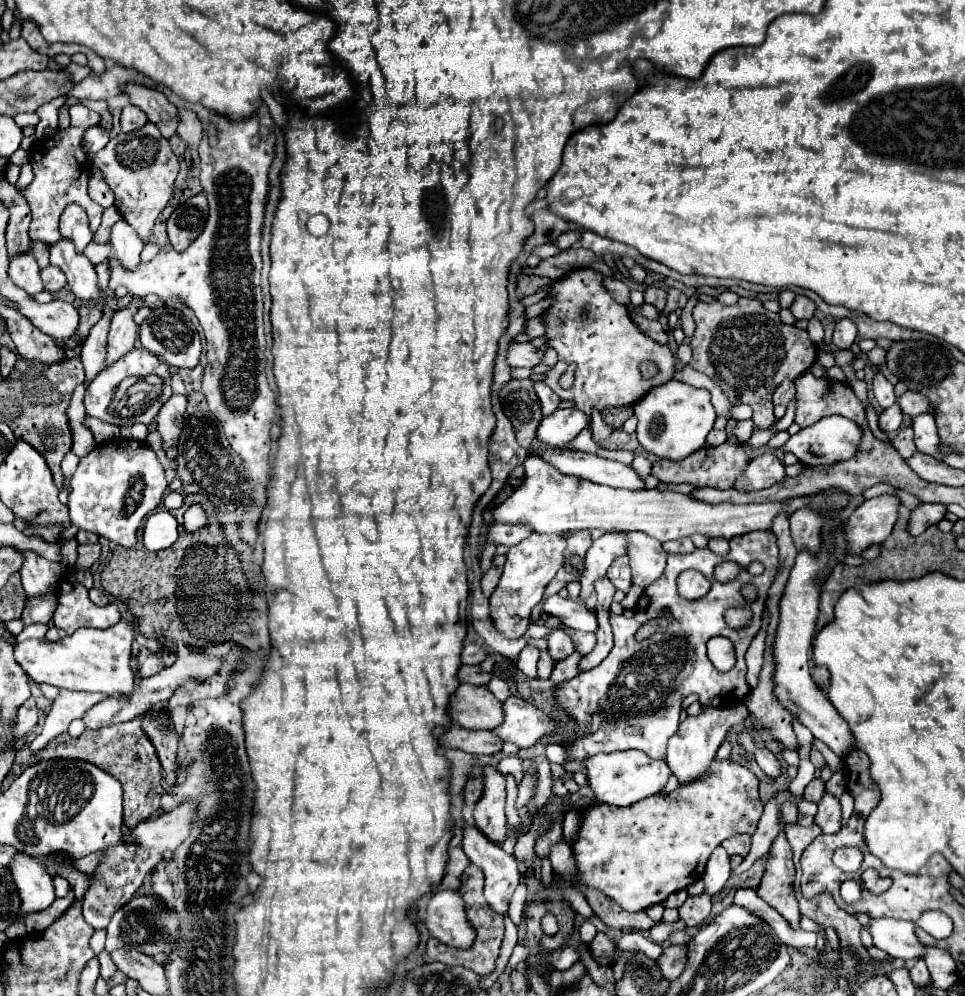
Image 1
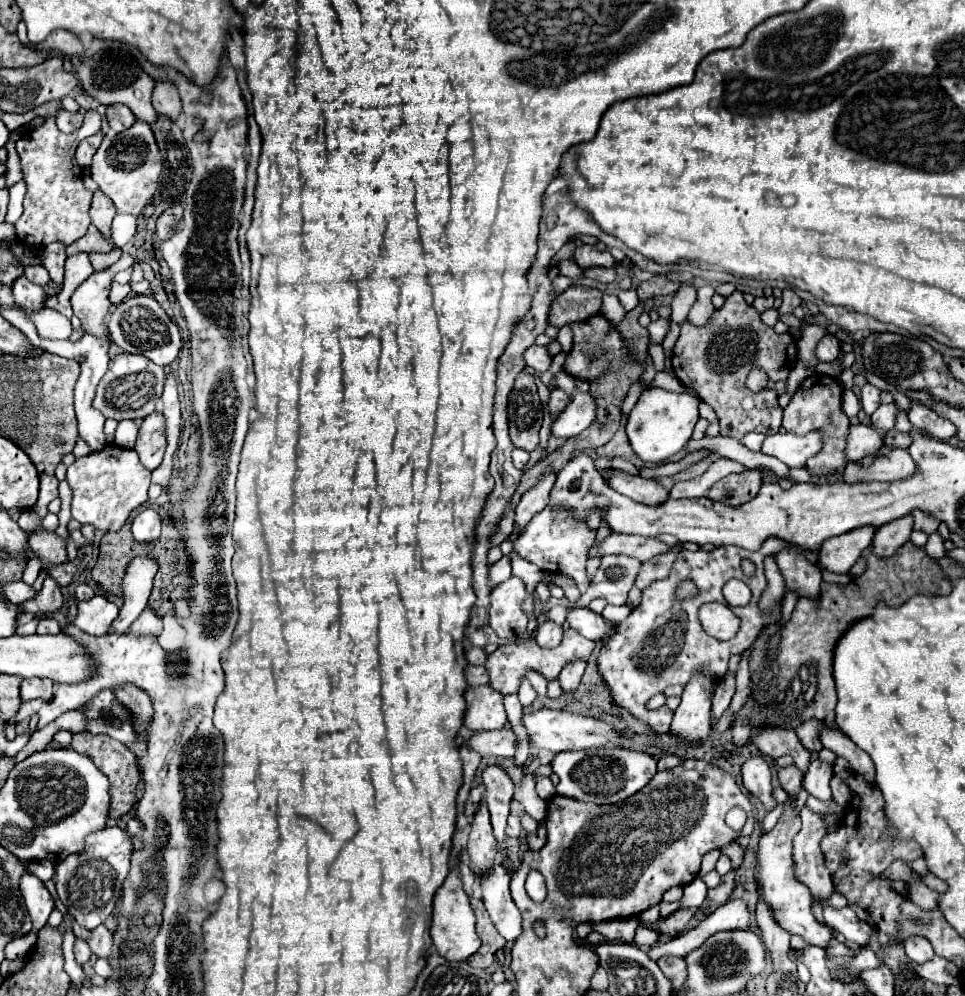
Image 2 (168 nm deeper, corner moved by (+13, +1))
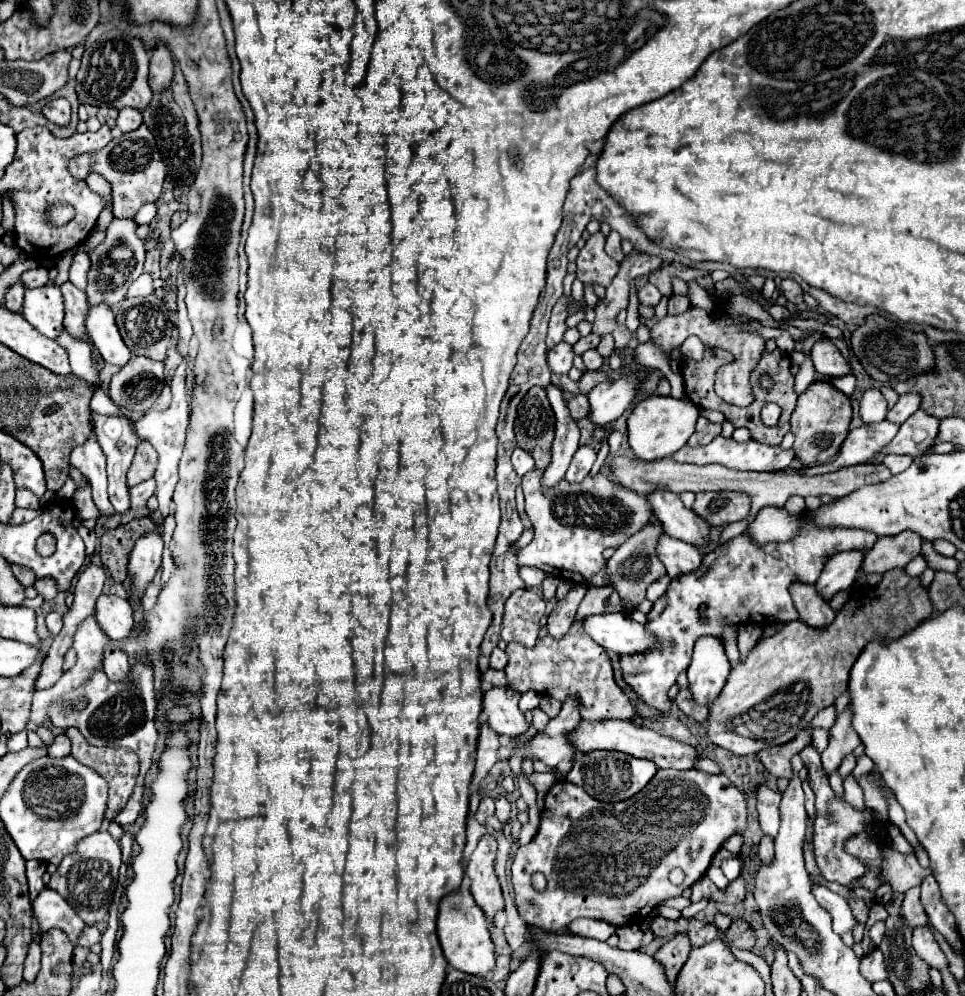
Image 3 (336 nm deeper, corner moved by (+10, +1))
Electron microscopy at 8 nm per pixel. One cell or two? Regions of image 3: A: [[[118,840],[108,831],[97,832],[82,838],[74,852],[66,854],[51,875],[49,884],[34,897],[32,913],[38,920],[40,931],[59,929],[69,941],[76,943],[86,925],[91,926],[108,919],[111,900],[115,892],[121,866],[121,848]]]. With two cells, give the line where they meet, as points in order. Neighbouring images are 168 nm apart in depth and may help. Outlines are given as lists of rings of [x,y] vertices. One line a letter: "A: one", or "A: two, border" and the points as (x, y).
A: two, border (46, 887), (48, 886), (56, 891), (86, 924)

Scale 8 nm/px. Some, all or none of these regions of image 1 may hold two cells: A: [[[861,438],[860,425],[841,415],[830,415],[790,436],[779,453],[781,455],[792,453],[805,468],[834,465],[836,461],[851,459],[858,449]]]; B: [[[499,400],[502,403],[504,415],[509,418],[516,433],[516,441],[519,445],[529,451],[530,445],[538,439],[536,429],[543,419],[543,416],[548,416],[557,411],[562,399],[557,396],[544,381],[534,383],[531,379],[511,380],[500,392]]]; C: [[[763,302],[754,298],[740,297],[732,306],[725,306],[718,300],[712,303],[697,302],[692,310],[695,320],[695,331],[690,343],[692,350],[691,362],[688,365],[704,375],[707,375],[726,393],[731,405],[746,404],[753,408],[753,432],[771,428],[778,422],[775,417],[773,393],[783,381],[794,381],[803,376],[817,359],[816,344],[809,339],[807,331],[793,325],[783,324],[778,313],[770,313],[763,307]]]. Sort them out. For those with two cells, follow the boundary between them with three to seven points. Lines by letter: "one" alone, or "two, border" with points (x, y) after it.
A: one
B: two, border (534, 383), (534, 393), (544, 415)
C: one

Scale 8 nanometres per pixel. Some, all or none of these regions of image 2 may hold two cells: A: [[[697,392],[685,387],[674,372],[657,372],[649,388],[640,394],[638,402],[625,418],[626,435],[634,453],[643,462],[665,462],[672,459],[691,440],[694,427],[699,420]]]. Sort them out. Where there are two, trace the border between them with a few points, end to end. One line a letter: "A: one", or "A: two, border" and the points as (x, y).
A: two, border (649, 387), (661, 387), (678, 392), (687, 391), (700, 401)

